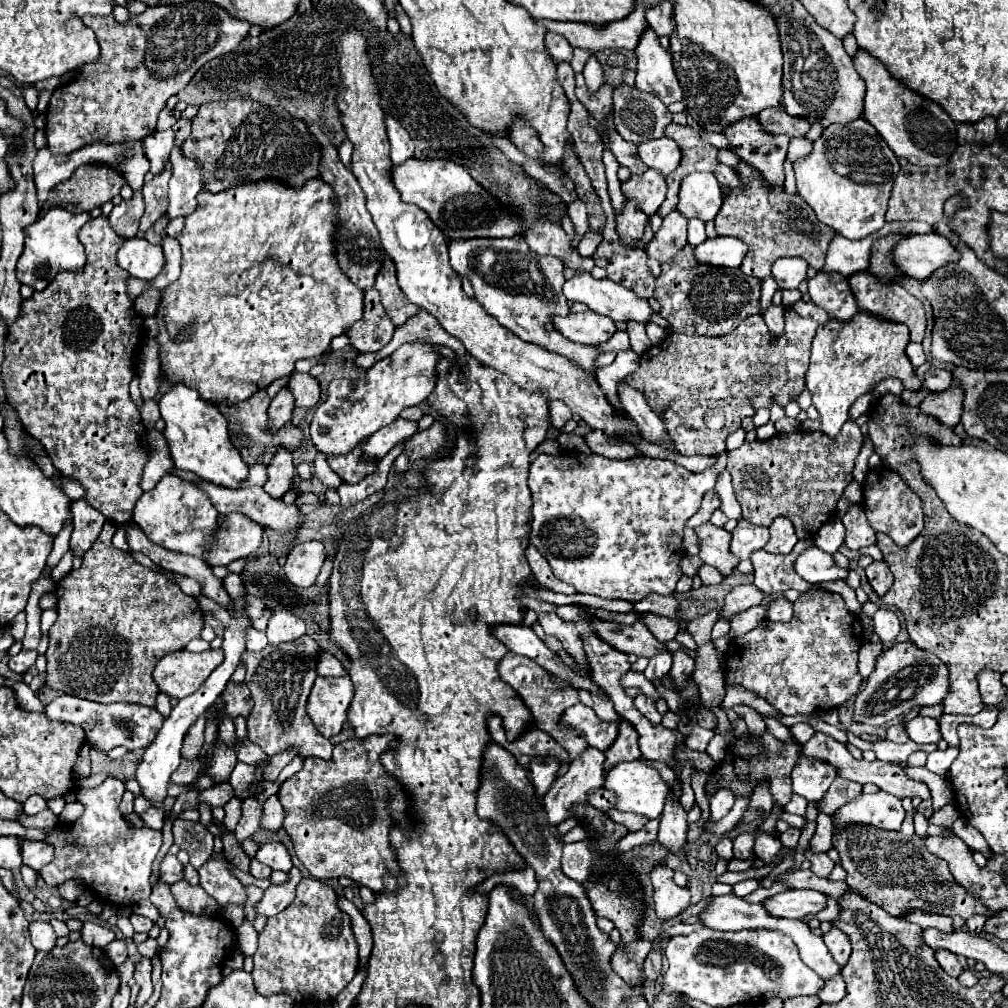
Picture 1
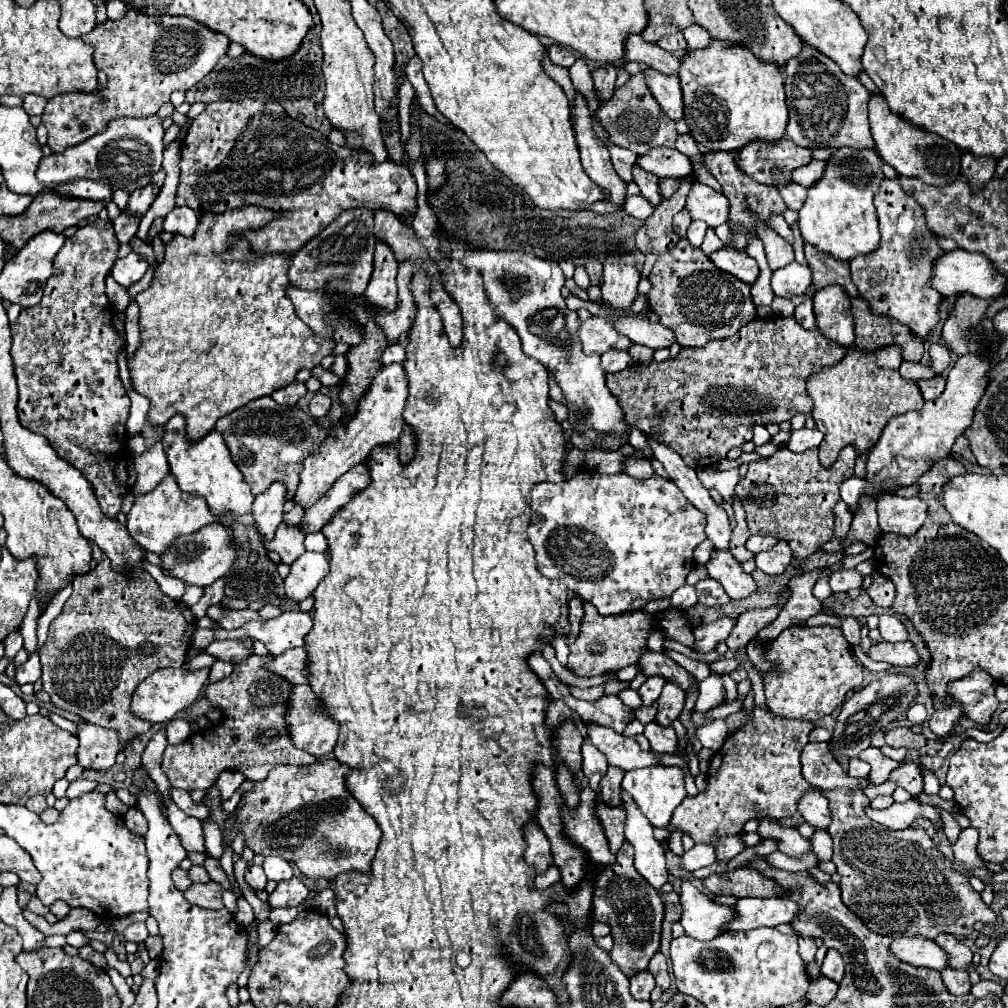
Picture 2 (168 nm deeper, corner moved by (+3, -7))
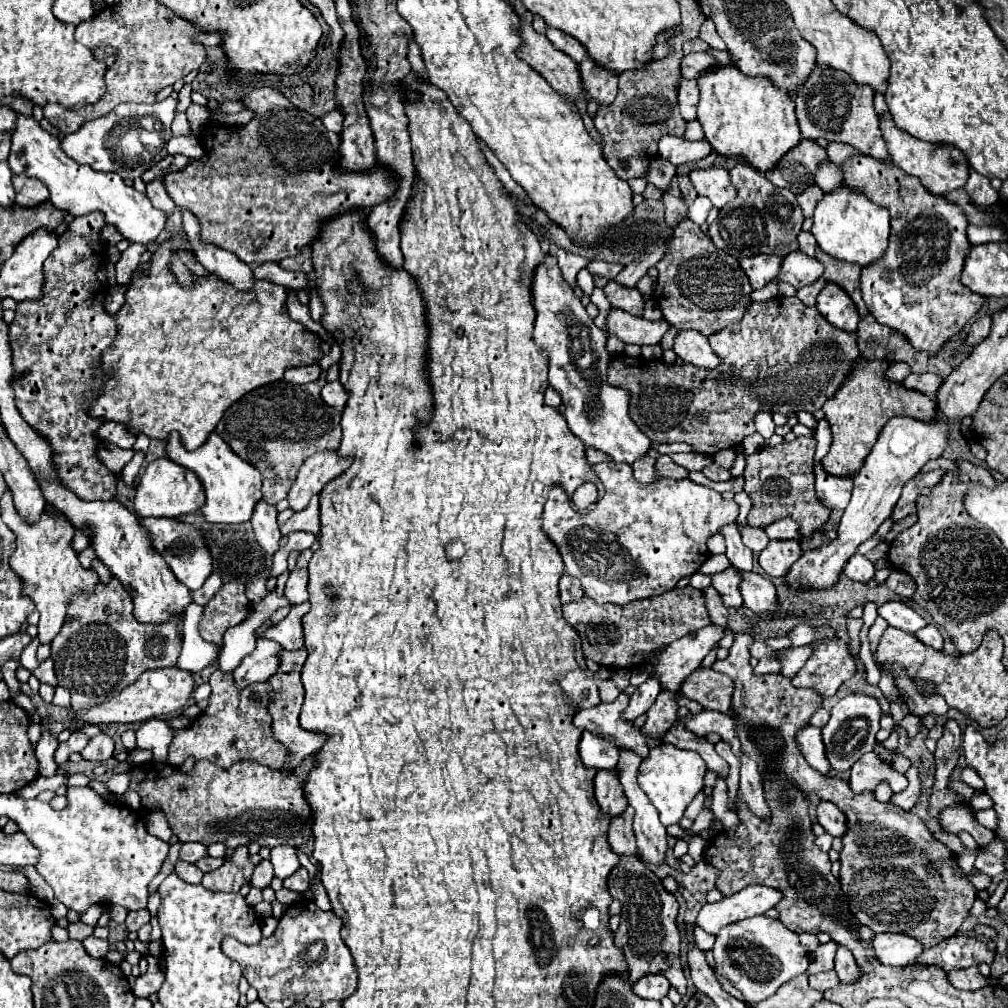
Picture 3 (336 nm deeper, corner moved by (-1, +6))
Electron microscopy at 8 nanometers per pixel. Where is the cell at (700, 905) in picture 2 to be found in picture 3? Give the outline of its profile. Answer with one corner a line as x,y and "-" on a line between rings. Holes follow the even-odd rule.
696,927
696,929
694,929
694,939
696,939
698,947
704,951
710,951
710,949
714,947
714,937
712,937
712,935
708,935
706,931
702,931
700,927

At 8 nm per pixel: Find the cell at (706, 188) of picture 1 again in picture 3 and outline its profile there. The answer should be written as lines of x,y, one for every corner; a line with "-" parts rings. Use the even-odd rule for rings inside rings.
722,167
694,169
690,171
690,179
698,195
708,197
712,205
718,209
722,209
726,203
730,203
736,197
736,187
730,183
728,169

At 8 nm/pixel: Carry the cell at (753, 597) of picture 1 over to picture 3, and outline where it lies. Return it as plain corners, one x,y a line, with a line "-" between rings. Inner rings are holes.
706,625
692,635
686,635
658,657
658,663
652,671
652,677
658,679
664,691
680,693
682,683
690,677
690,673
700,665
700,661
708,655
708,651
724,637
724,629
716,625

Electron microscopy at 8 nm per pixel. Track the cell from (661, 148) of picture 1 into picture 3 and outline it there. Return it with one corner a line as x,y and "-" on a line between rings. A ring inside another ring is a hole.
664,135
658,143
658,155
662,159
668,159
672,165
686,165
690,161
700,161
708,157
712,151
708,141
688,141
684,137

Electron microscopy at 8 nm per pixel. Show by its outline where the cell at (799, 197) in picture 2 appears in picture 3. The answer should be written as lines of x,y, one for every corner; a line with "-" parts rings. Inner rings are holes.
818,185
808,187
804,193
800,193
800,195
798,195
798,205
802,207
804,217
812,217
814,207
818,205
818,199
822,199
822,195
824,195
824,193
820,191
820,187
818,187

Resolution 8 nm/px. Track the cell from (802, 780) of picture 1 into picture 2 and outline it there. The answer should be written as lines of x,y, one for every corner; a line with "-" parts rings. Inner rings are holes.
812,788
802,794
802,798
798,800
798,812
814,828
828,828
828,824
830,824
828,800
826,800
826,796
822,796
820,788

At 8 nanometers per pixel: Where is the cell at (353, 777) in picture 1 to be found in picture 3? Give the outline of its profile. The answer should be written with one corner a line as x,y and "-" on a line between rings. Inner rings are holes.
150,761
146,765
134,765
130,777
130,789
140,795
142,807
148,811
162,811
180,841
198,841
202,845
224,843
228,849
258,843
260,847
272,849
276,845
302,847
312,833
310,807
306,805
302,783
294,773
282,775
280,771
272,771
254,761
242,761
232,765
230,769
222,769
208,761
196,761
190,773
182,773
170,763

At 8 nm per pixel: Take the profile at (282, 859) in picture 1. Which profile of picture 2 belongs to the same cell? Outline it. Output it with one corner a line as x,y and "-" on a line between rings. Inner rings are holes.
264,858
262,866
264,866
268,880
274,880
274,882
282,882
282,880
288,880
294,876
292,866
282,858

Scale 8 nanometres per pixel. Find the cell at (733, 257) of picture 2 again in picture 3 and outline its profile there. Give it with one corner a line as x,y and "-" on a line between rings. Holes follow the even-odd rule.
754,255
740,259
740,267
748,275
752,289
762,289
770,281
778,279
782,259
778,255

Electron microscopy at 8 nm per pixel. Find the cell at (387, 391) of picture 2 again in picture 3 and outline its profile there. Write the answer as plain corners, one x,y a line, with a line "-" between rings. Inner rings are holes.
322,451
306,459
306,463
298,471
294,485
288,491
290,509
292,511
306,509
310,497
320,493
328,481
342,475
346,467
350,467
350,461
340,459
336,451

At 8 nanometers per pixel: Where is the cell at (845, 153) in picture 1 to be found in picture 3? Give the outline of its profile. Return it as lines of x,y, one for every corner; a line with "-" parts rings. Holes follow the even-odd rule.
840,187
834,193
824,195
814,211
812,235
818,241
818,247
846,263
868,267
870,263
886,255
888,237
890,237
890,215
884,207
872,203
862,193
854,193
848,187

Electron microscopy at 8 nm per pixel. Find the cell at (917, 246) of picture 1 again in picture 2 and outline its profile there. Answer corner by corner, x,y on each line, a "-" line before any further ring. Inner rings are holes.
962,248
940,254
938,262
934,262
932,266
930,286
938,290
942,296
956,296
956,294
970,292
978,298
990,298
990,296
1000,296
1004,292
1004,284
1006,284
1006,278
990,266
990,260
986,260
982,254
970,254

